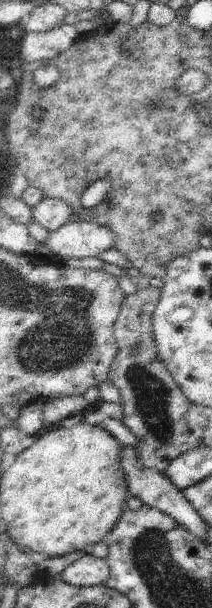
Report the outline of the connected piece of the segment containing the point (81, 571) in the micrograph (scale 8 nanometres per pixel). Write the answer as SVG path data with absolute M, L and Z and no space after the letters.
M86 555L63 573L64 581L79 587L107 584L112 574L107 558Z

